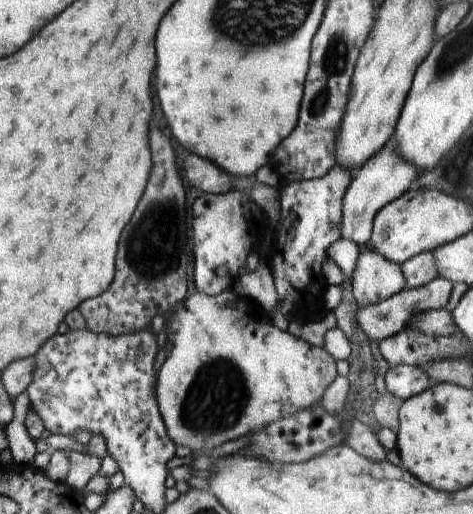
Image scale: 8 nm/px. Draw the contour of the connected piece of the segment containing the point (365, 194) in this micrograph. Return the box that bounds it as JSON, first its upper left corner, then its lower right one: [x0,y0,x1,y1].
[340,140,422,244]

